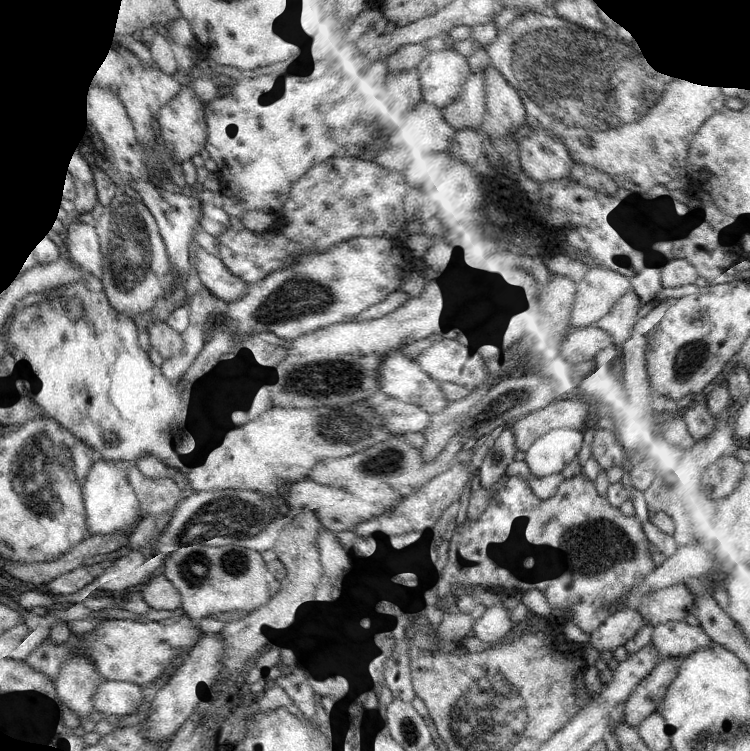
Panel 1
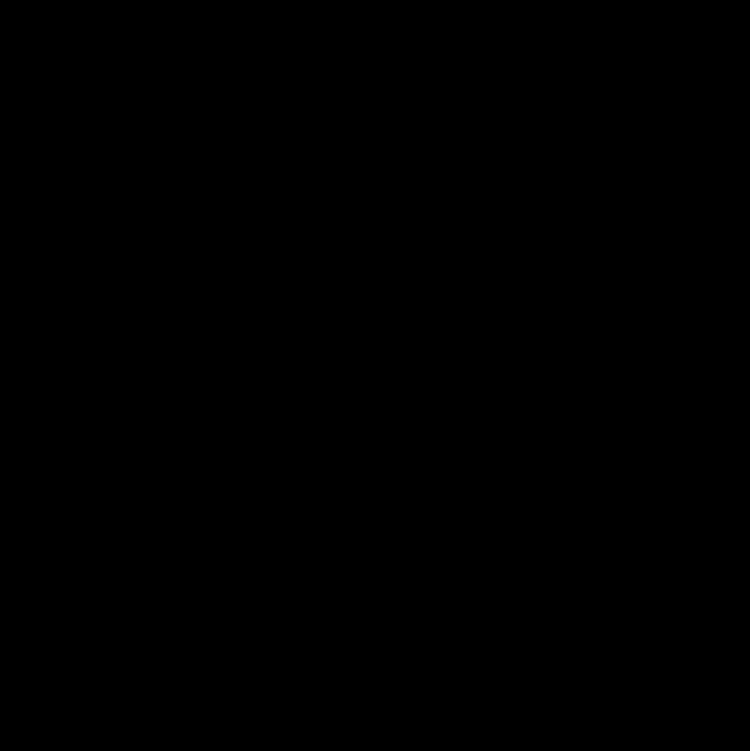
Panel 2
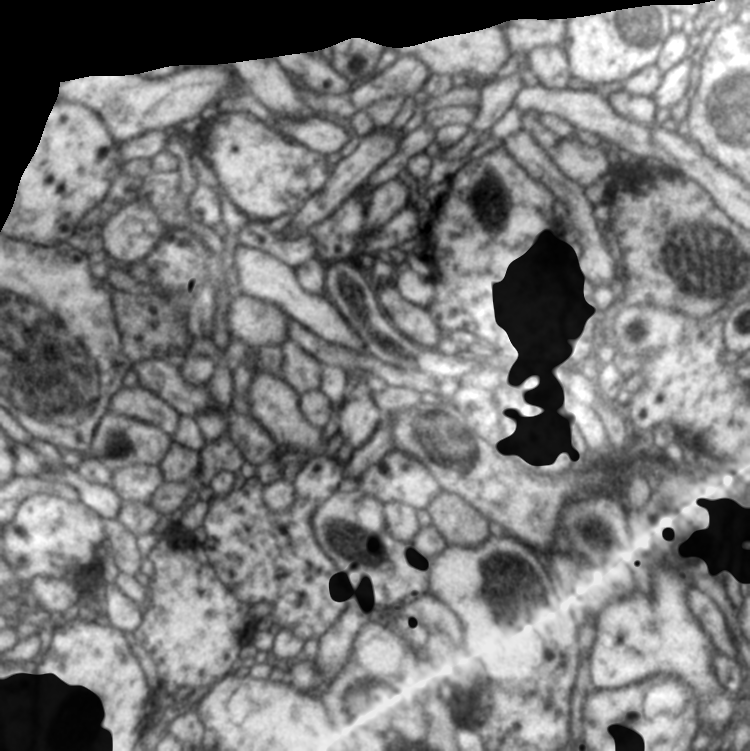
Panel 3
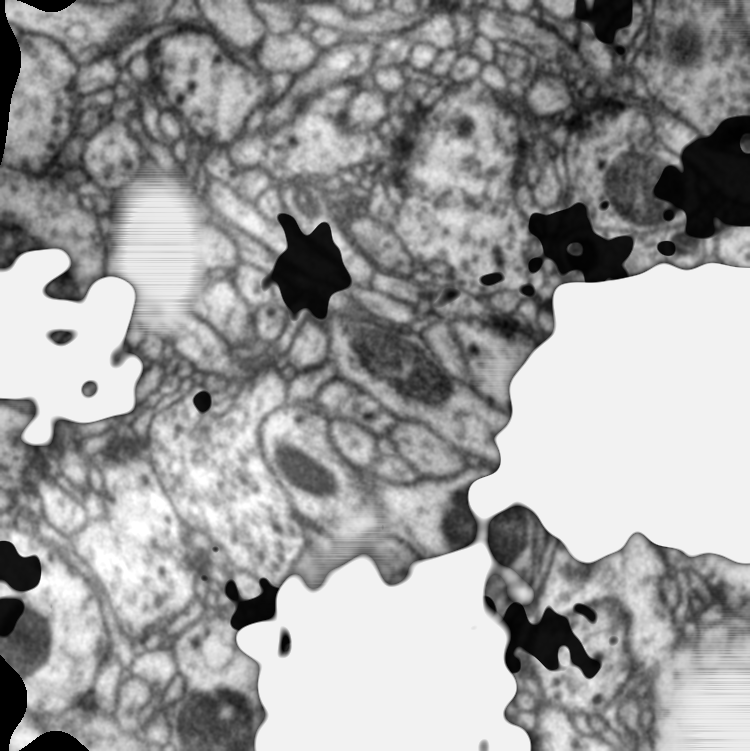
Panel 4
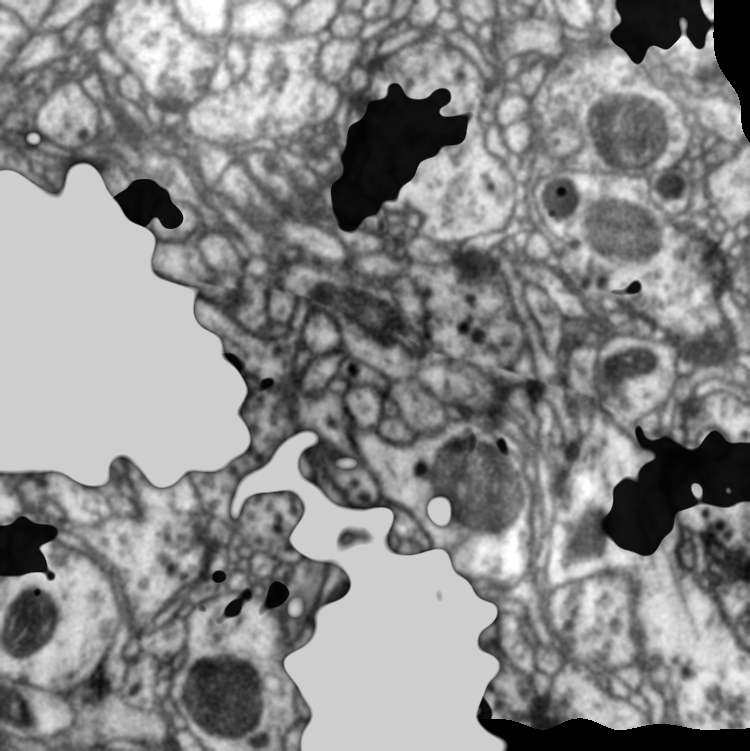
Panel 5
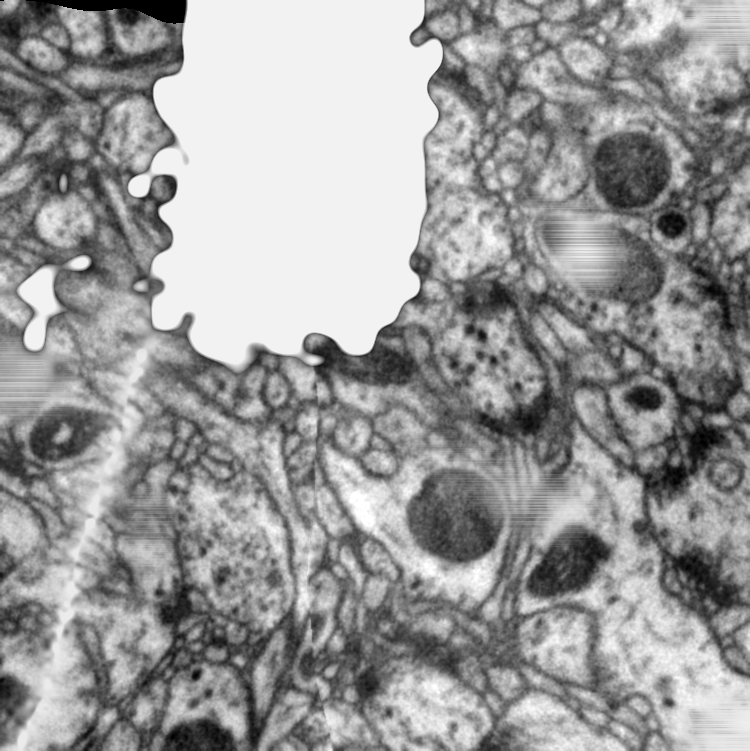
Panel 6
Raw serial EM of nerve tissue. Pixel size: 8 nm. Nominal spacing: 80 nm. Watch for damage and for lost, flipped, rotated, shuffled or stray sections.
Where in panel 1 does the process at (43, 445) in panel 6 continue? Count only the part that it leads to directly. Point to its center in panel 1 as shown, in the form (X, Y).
(468, 111)

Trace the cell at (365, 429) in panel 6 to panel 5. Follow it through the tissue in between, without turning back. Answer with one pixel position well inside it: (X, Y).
(363, 403)

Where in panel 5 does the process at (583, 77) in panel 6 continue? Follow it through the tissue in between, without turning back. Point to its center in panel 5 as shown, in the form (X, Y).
(575, 9)

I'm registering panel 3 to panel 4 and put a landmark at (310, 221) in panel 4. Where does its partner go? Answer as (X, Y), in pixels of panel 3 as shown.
(348, 300)

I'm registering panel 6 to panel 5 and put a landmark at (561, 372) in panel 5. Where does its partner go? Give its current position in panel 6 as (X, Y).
(571, 409)

